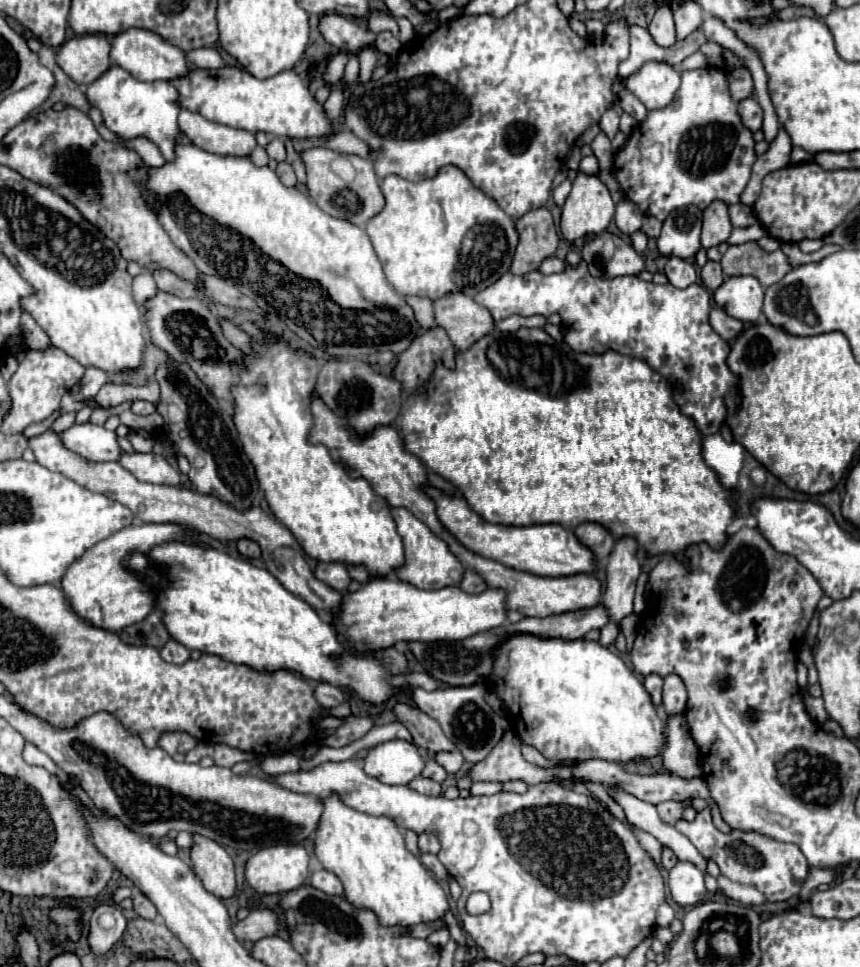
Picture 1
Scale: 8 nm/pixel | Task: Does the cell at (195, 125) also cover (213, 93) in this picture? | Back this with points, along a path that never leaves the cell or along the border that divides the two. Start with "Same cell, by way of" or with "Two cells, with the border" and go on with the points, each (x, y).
Two cells, with the border (180, 109), (197, 112), (197, 114), (207, 118), (207, 120), (217, 121), (219, 124), (231, 126), (231, 128), (248, 130), (255, 134)

